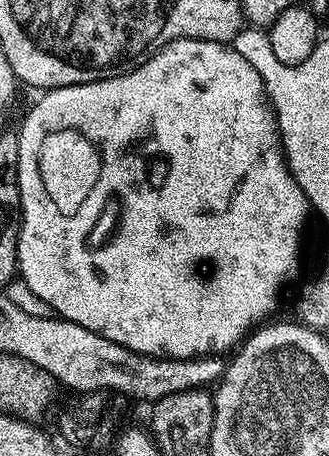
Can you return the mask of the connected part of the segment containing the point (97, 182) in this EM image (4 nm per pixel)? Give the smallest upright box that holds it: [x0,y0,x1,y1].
[17,38,312,358]

